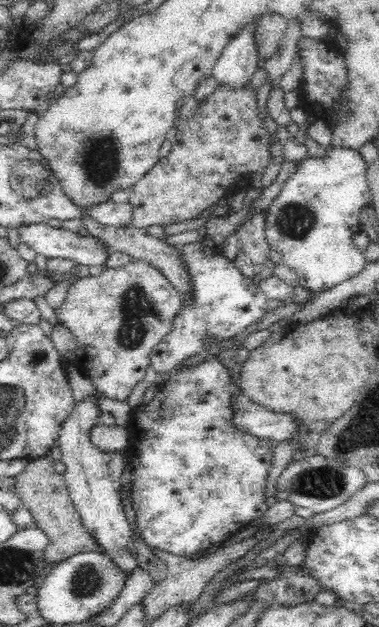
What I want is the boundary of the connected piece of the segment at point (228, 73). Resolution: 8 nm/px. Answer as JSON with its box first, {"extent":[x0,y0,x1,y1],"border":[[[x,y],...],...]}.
{"extent":[212,20,259,89],"border":[[[258,20],[241,27],[241,31],[229,41],[219,59],[215,61],[212,75],[223,87],[241,89],[251,78],[259,58],[254,42],[254,31]]]}

